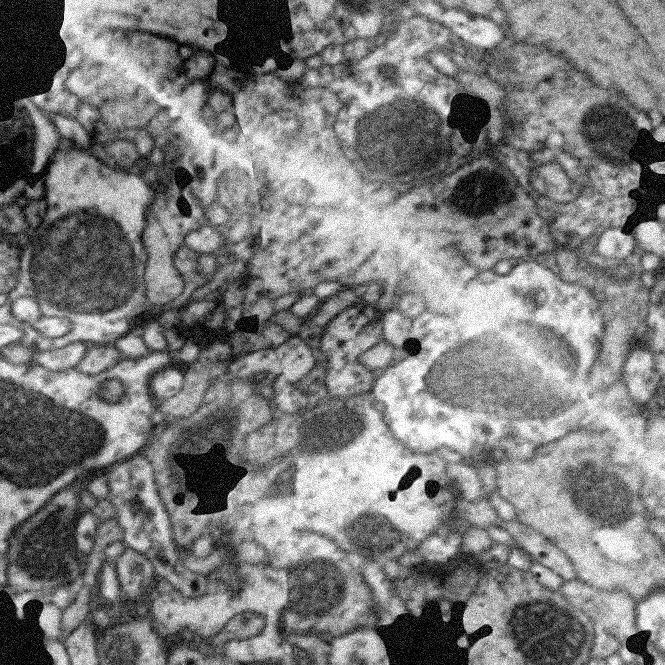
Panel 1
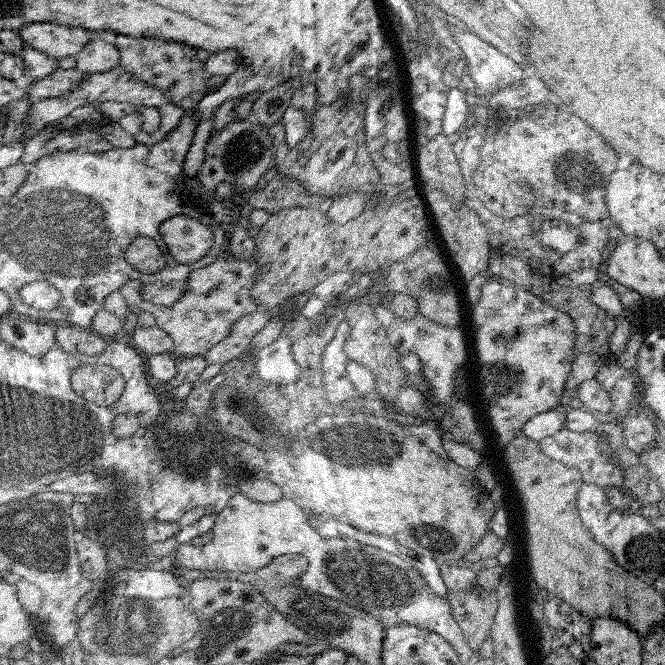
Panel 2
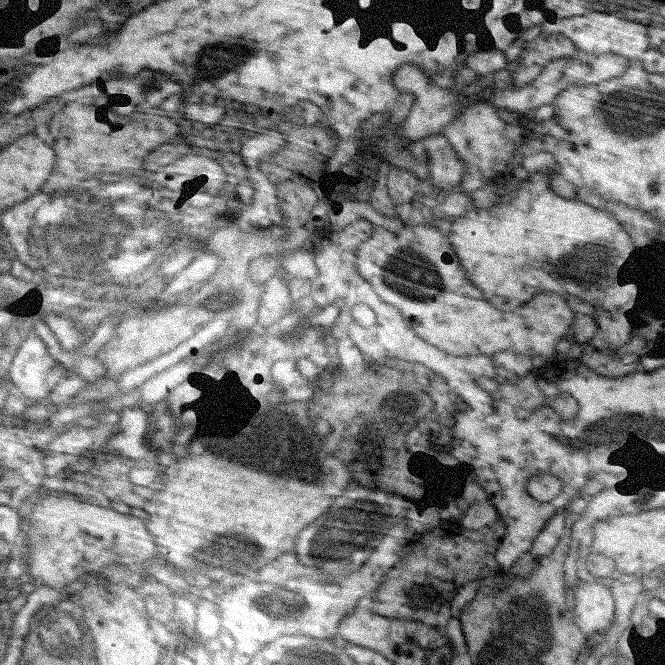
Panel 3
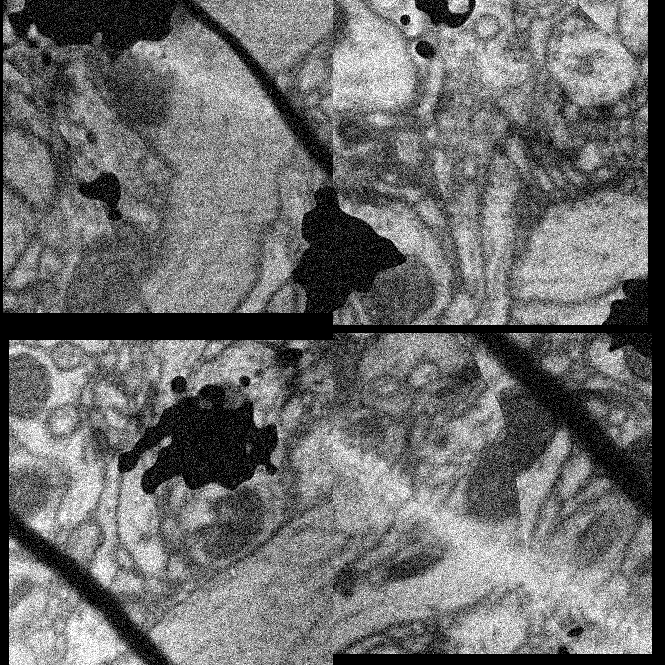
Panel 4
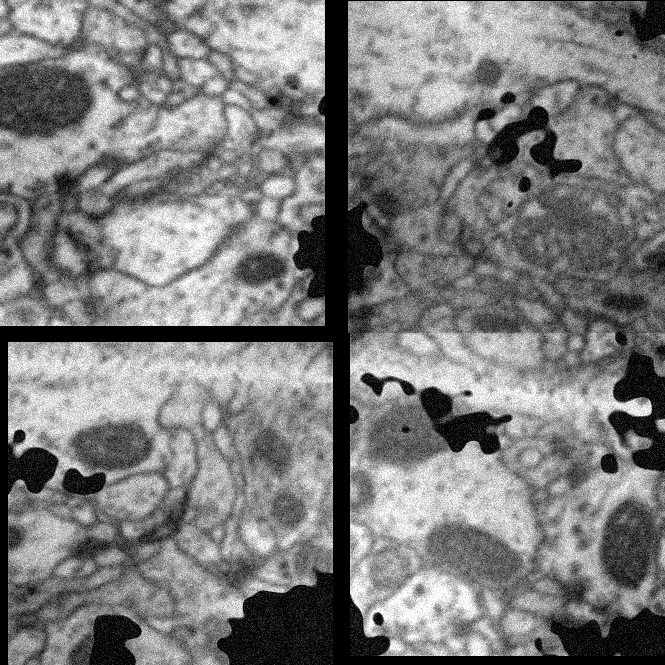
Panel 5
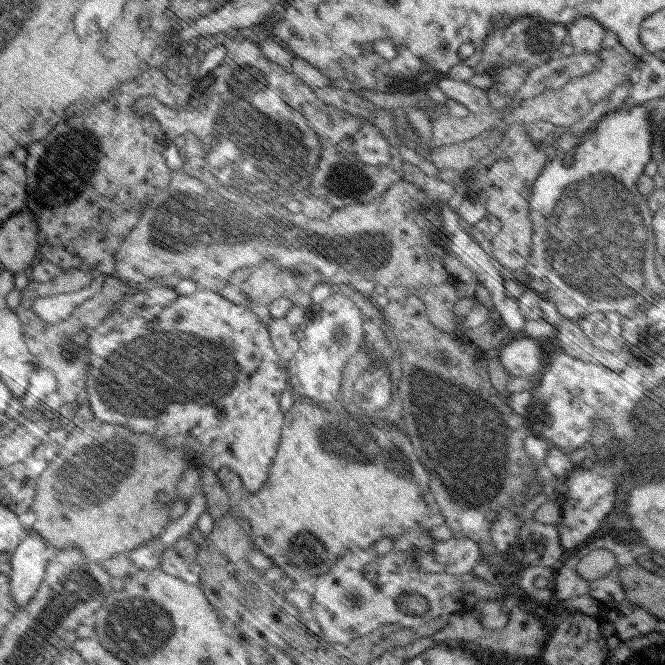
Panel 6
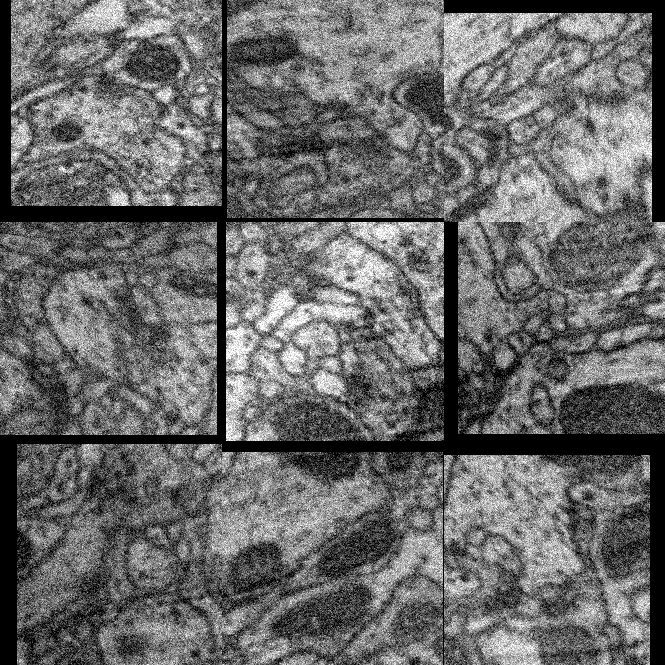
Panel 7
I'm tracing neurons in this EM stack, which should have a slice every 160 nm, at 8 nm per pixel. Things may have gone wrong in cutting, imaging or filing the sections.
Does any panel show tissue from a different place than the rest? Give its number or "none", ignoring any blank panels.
4

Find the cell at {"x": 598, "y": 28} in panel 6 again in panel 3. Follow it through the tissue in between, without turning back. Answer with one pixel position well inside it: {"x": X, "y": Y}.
{"x": 583, "y": 69}

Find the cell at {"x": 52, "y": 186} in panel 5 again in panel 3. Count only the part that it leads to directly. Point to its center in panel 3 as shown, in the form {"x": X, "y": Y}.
{"x": 628, "y": 142}

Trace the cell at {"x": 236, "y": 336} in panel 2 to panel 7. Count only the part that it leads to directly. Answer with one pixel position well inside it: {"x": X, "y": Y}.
{"x": 467, "y": 357}

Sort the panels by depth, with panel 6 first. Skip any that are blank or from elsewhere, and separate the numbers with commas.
6, 1, 2, 7, 3, 5

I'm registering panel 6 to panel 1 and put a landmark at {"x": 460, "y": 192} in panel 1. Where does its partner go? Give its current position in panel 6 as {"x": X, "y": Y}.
{"x": 216, "y": 211}

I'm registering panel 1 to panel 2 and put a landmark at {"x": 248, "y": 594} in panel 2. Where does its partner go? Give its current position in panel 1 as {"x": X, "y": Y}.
{"x": 212, "y": 647}

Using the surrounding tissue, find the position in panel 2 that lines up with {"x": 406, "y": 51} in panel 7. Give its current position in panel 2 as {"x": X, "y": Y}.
{"x": 324, "y": 22}

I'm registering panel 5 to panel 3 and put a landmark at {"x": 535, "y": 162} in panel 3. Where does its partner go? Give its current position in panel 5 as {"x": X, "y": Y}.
{"x": 120, "y": 146}

